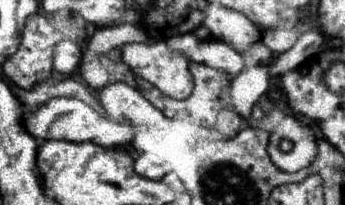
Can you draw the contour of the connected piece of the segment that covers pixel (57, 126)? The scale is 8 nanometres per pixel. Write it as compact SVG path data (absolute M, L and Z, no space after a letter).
M65 97L49 99L35 113L27 113L25 115L25 125L27 125L27 131L37 139L67 139L67 141L75 141L75 143L91 141L91 143L97 143L101 147L129 145L131 135L133 135L131 127L115 123L115 121L111 121L107 117L101 117L89 105L85 105L83 101L65 99Z

